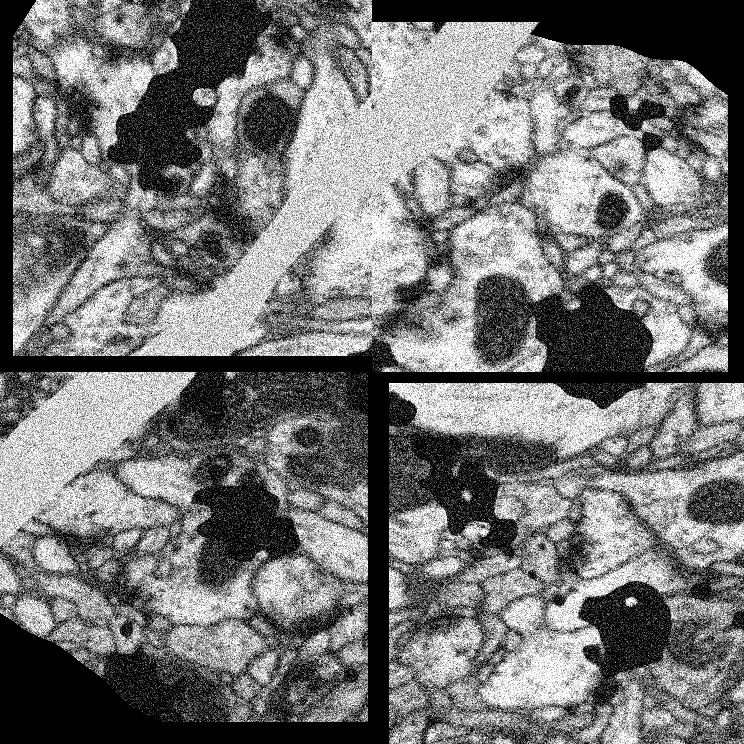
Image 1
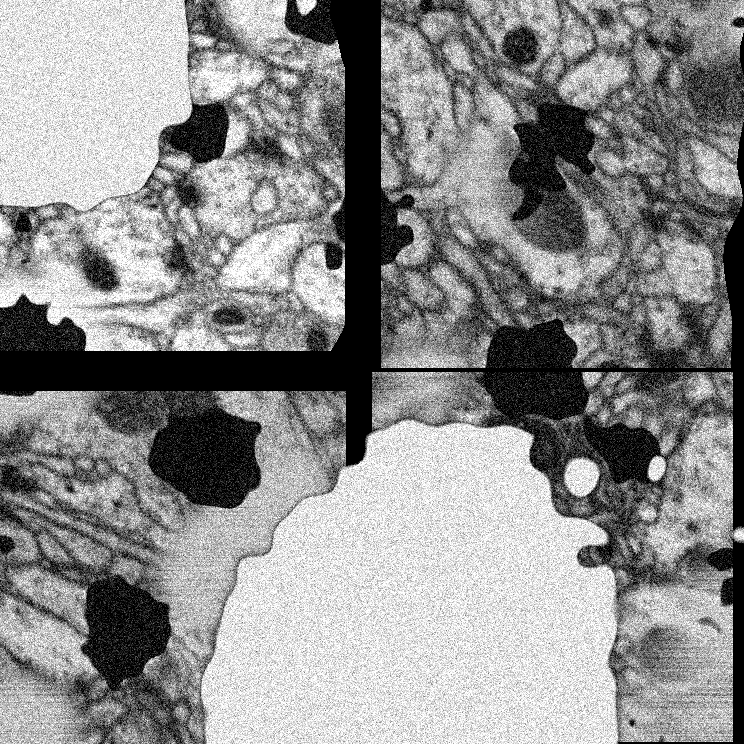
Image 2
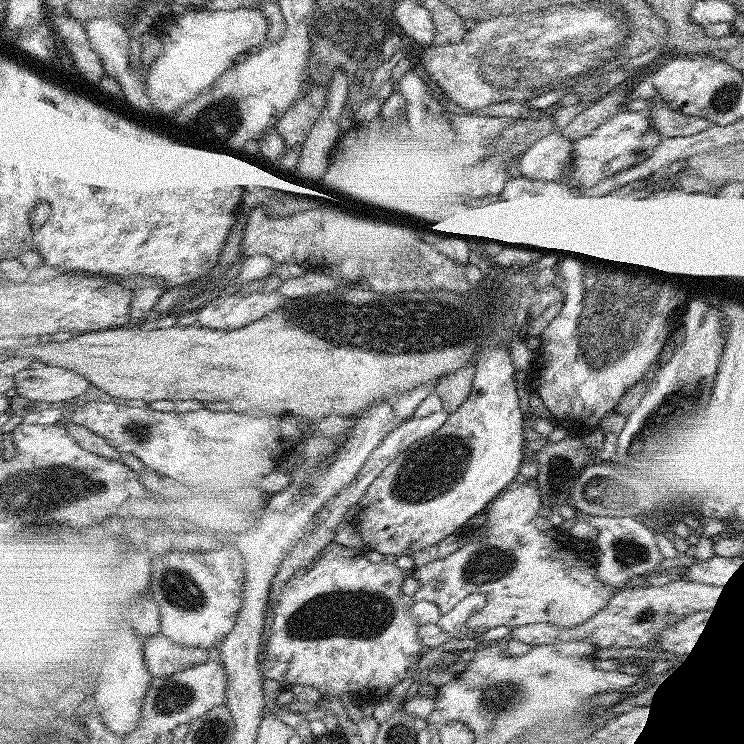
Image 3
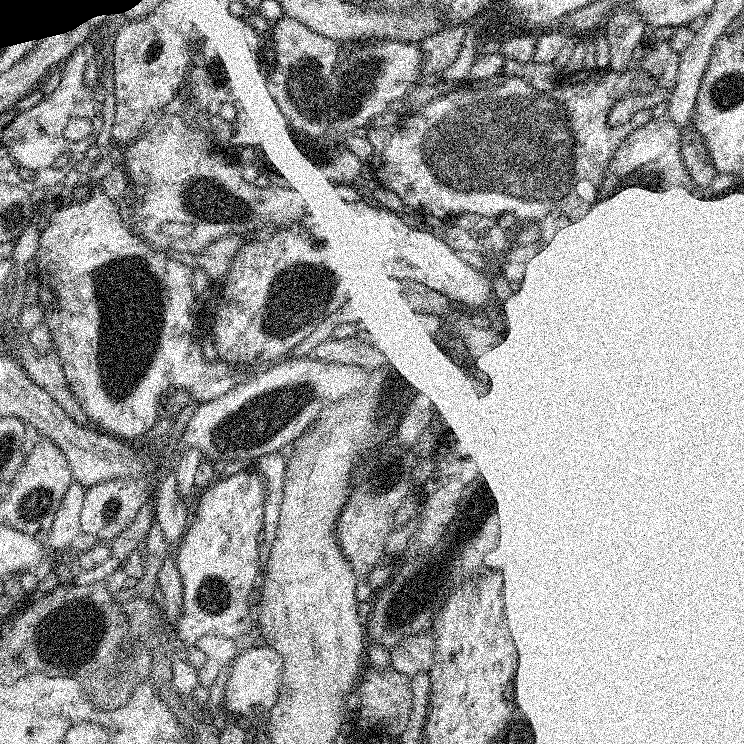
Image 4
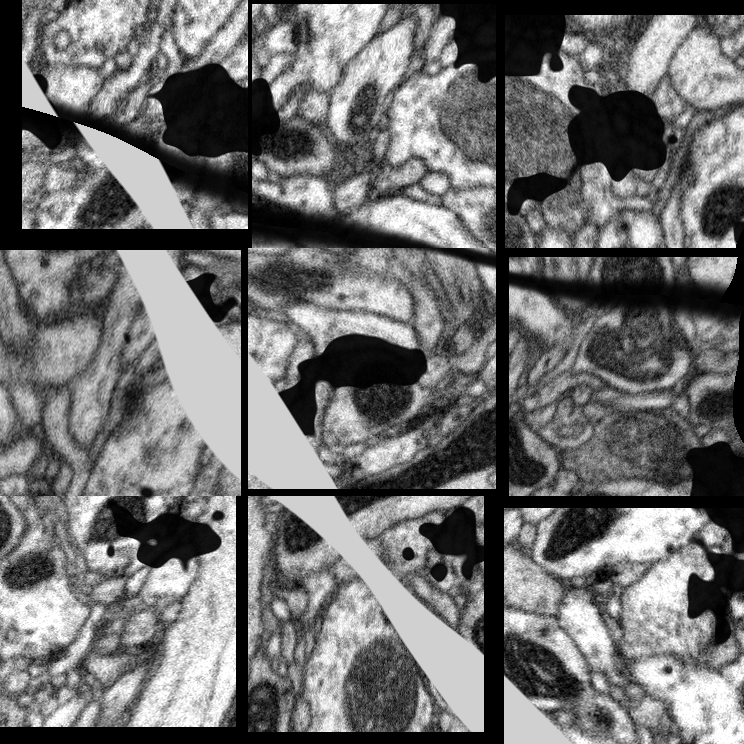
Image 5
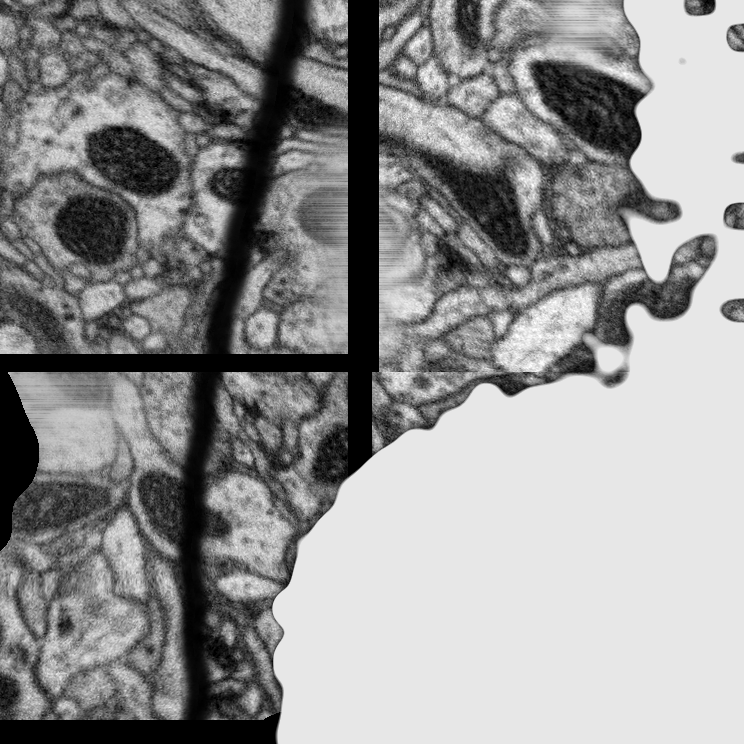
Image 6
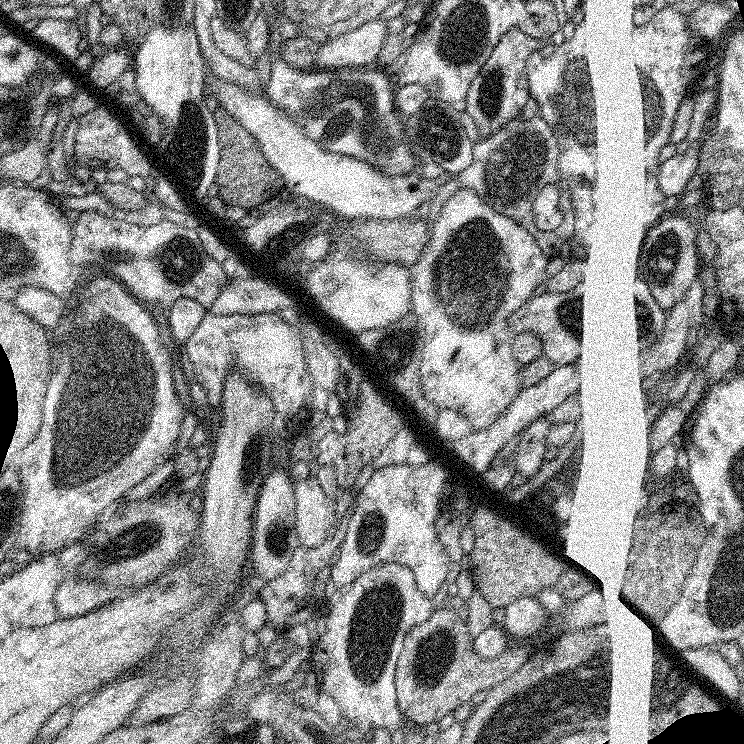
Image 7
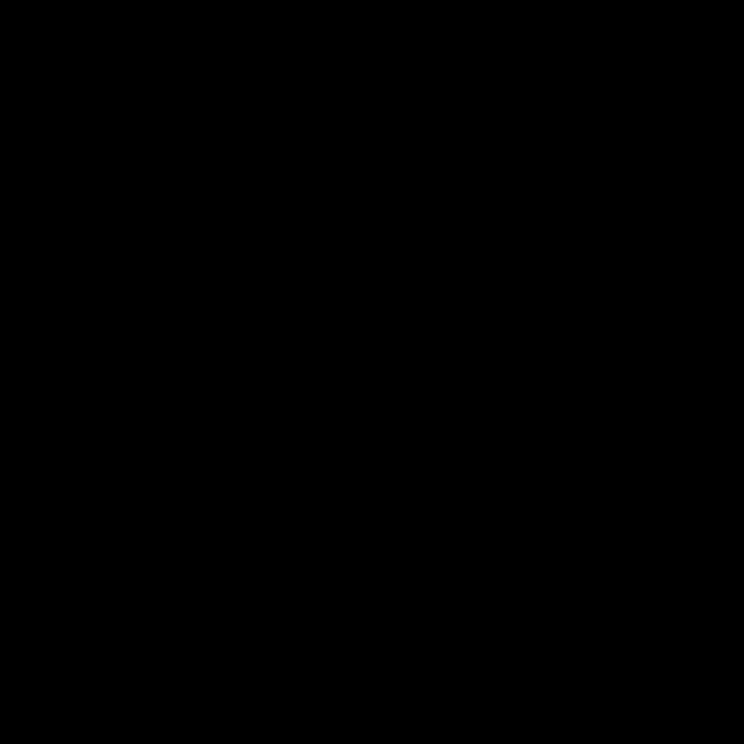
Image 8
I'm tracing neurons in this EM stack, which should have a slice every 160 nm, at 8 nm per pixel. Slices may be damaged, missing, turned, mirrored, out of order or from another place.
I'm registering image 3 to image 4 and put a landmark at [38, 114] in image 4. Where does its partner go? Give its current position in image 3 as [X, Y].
[532, 720]

